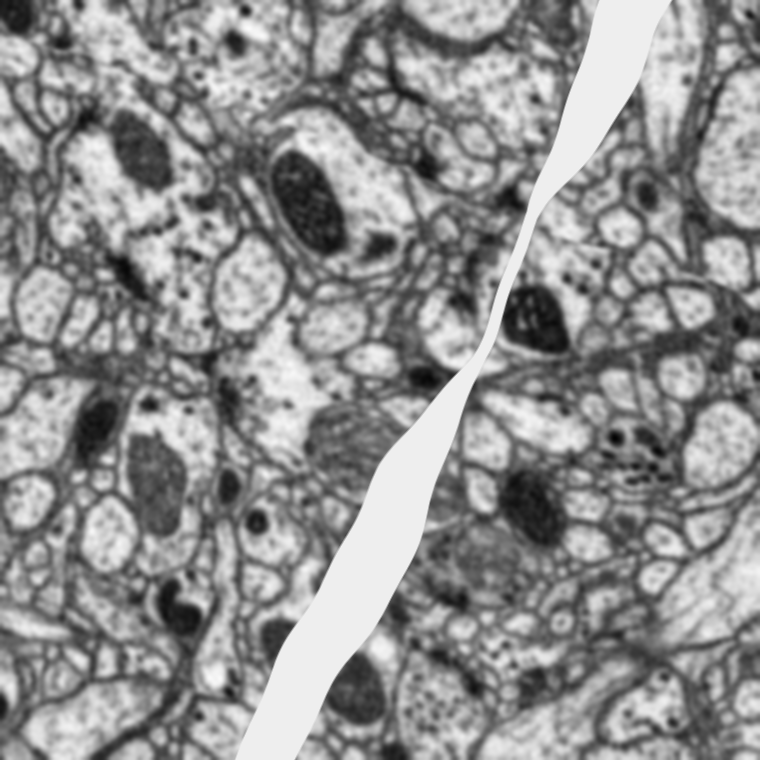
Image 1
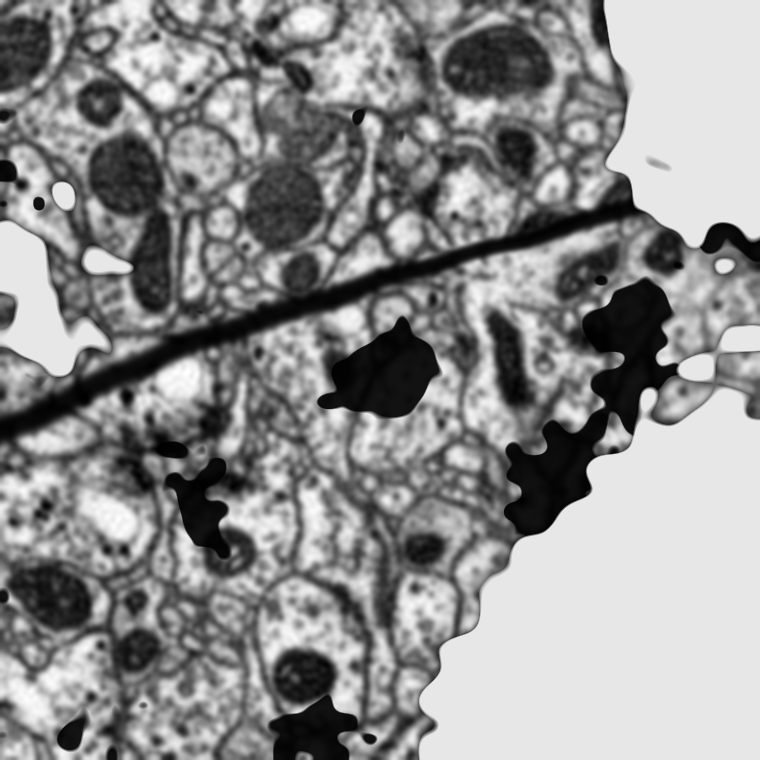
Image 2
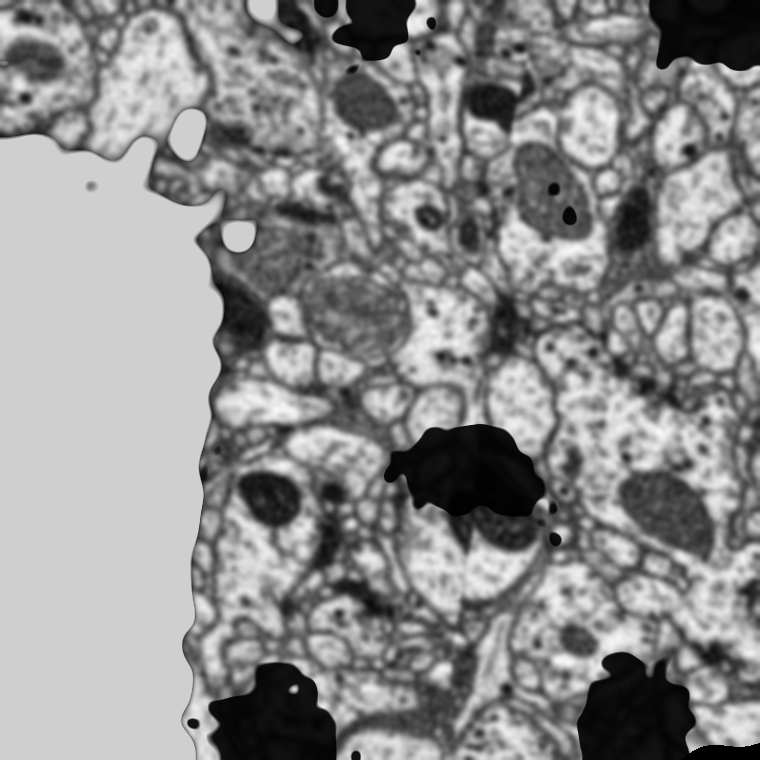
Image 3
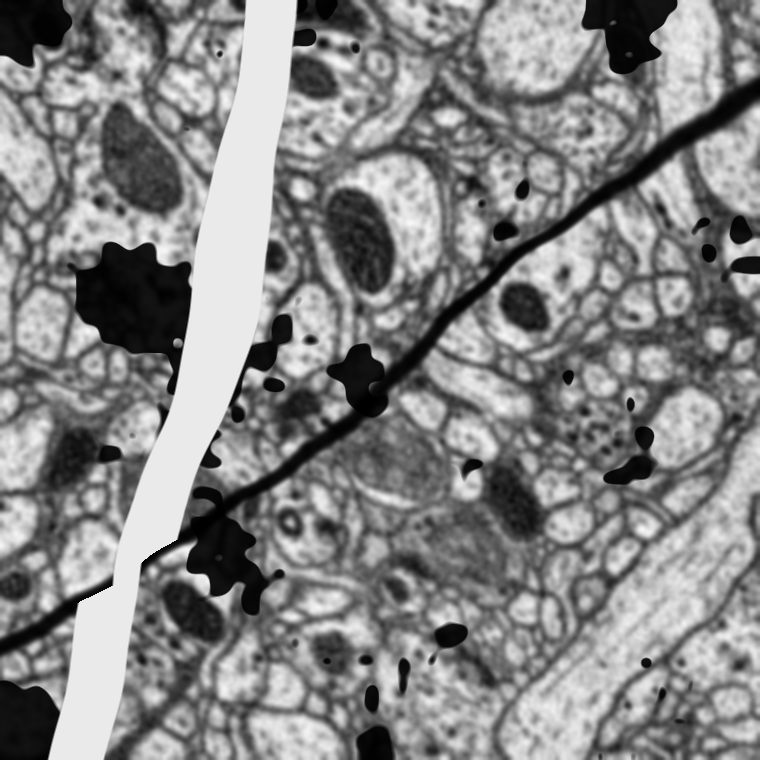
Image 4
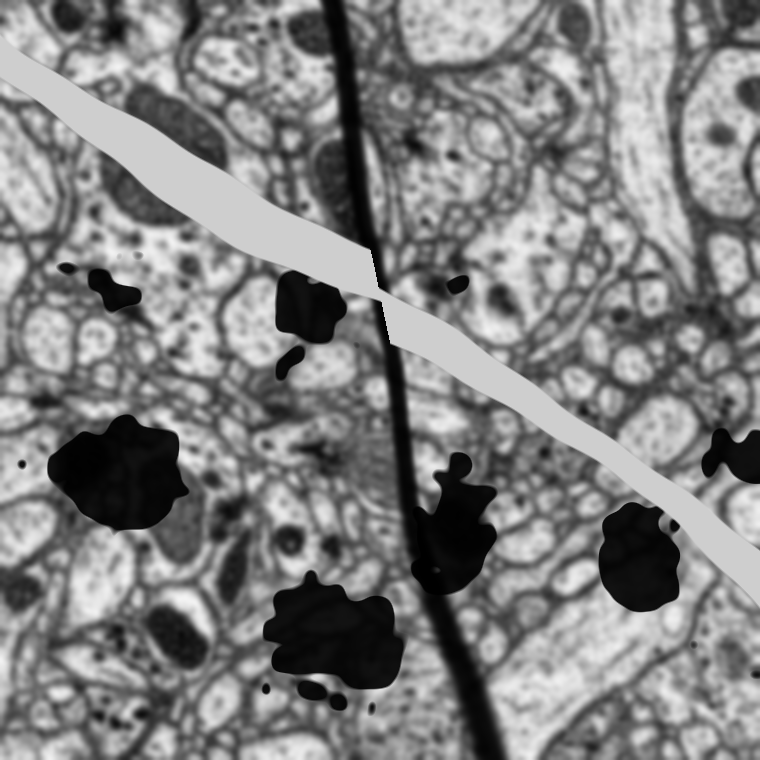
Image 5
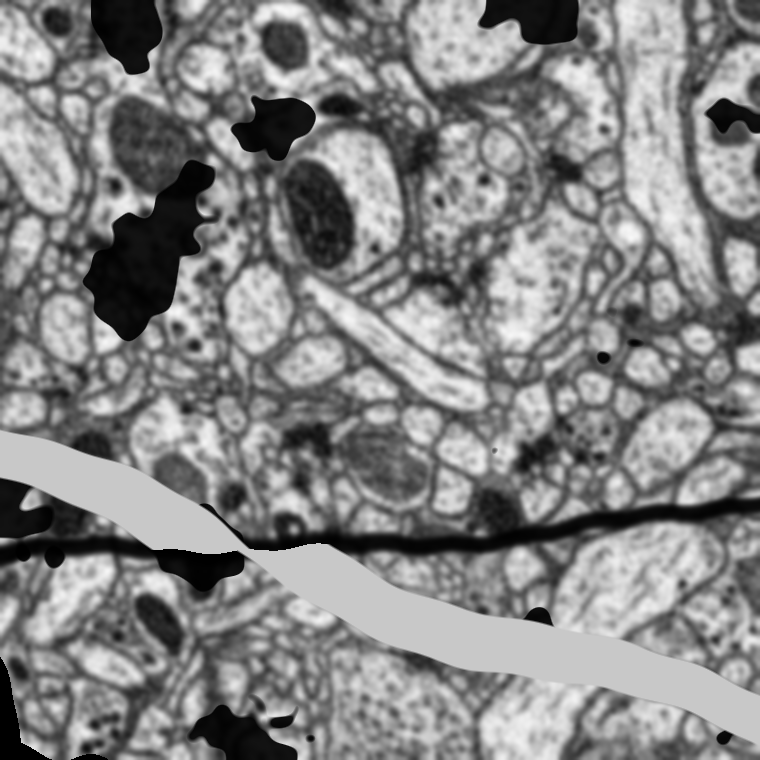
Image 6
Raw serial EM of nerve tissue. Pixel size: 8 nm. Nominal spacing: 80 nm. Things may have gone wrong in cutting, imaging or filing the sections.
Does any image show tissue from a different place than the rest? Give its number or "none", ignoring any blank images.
2

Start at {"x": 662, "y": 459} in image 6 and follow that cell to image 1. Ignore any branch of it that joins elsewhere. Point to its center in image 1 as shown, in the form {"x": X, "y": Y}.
{"x": 723, "y": 447}

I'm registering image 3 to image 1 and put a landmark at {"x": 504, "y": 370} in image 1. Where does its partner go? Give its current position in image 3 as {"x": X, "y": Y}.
{"x": 283, "y": 441}

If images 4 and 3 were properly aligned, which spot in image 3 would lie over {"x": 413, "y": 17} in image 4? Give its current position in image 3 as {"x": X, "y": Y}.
{"x": 512, "y": 724}

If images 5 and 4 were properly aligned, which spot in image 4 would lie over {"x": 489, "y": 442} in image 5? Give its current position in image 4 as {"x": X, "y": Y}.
{"x": 530, "y": 420}

